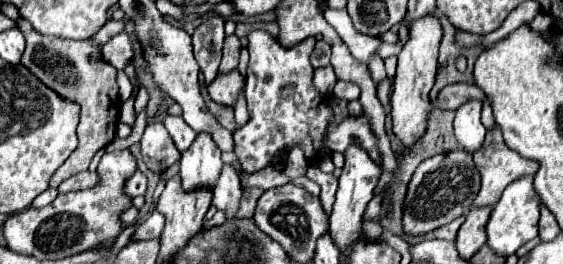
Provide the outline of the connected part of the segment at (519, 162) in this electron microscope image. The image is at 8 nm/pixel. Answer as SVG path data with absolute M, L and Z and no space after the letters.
M497 126L487 130L483 146L473 152L473 160L481 172L481 190L475 198L475 206L495 206L511 182L525 174L535 174L539 168L535 160L521 158L509 150Z

